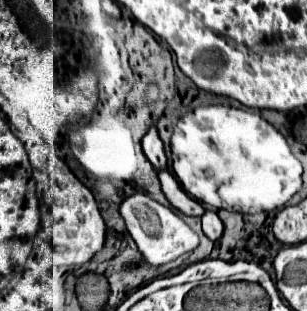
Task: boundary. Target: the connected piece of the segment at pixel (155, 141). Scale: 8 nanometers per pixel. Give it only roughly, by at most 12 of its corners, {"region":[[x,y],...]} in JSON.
{"region":[[155,126],[143,136],[143,152],[155,170],[167,166]]}

